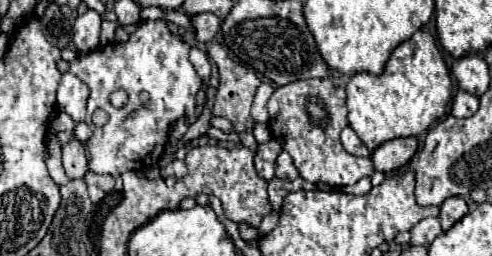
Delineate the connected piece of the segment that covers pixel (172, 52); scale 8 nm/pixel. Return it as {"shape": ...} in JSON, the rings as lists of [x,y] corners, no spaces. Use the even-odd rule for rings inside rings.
{"shape":[[[147,20],[139,24],[137,32],[129,36],[127,42],[113,42],[101,50],[93,50],[87,56],[81,56],[71,62],[71,70],[79,80],[83,80],[89,90],[87,118],[93,134],[87,140],[89,168],[95,174],[119,176],[127,170],[145,170],[159,162],[165,146],[165,136],[171,124],[195,112],[195,98],[201,88],[201,78],[189,62],[189,44],[173,36],[163,20]],[[115,88],[123,88],[129,94],[127,106],[115,110],[107,98]],[[147,90],[153,106],[143,108],[139,102],[139,92]],[[97,108],[103,108],[109,114],[109,122],[103,128],[91,124],[91,116]]]}

